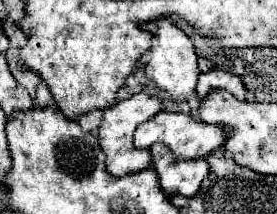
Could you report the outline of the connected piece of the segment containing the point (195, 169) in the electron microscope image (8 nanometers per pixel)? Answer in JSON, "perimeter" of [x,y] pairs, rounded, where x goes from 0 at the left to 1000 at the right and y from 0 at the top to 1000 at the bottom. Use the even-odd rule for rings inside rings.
{"perimeter":[[[556,673],[542,692],[556,757],[549,785],[570,813],[585,888],[614,907],[650,907],[650,916],[700,916],[722,879],[722,850],[751,822],[758,776],[736,738],[700,738],[700,748],[664,748],[664,738],[628,738],[628,720],[592,682],[592,673]]]}

